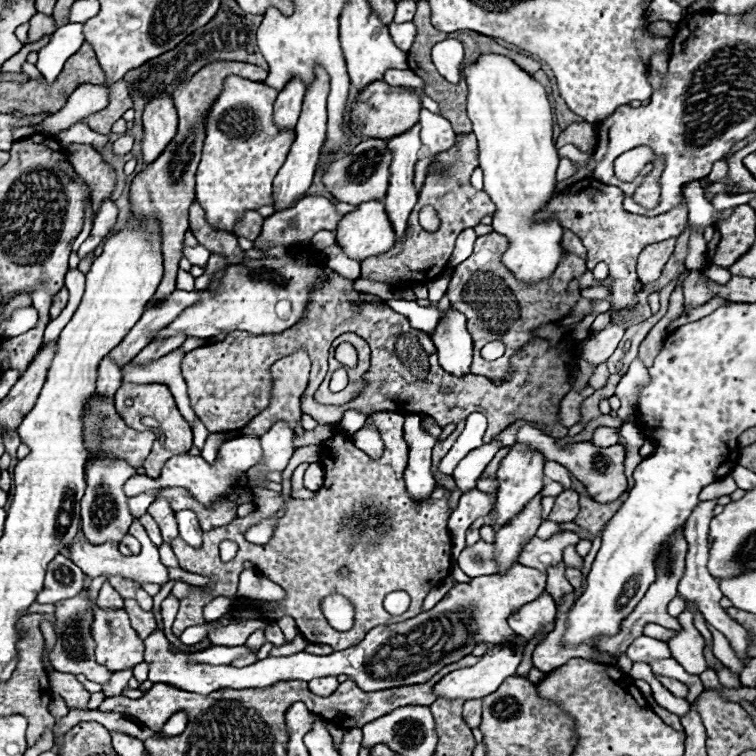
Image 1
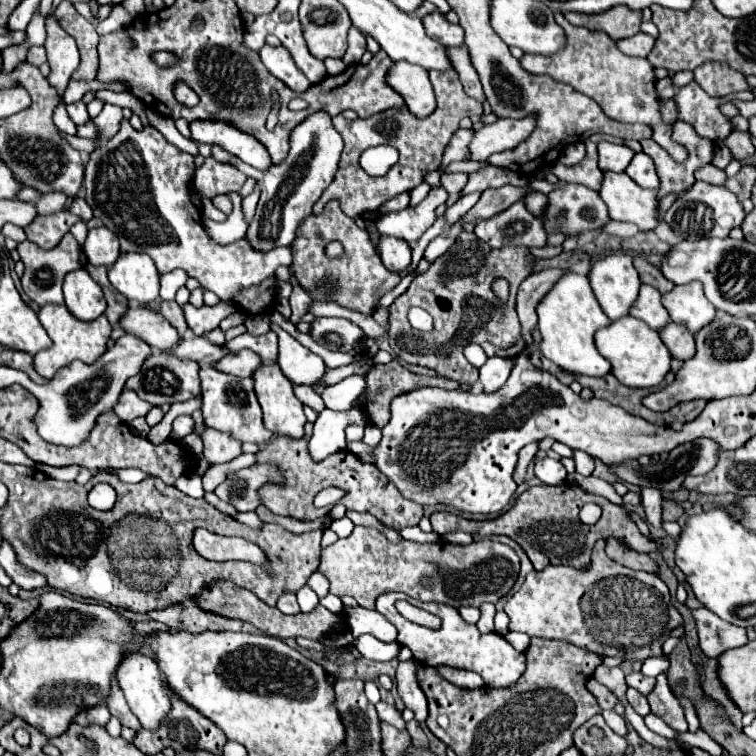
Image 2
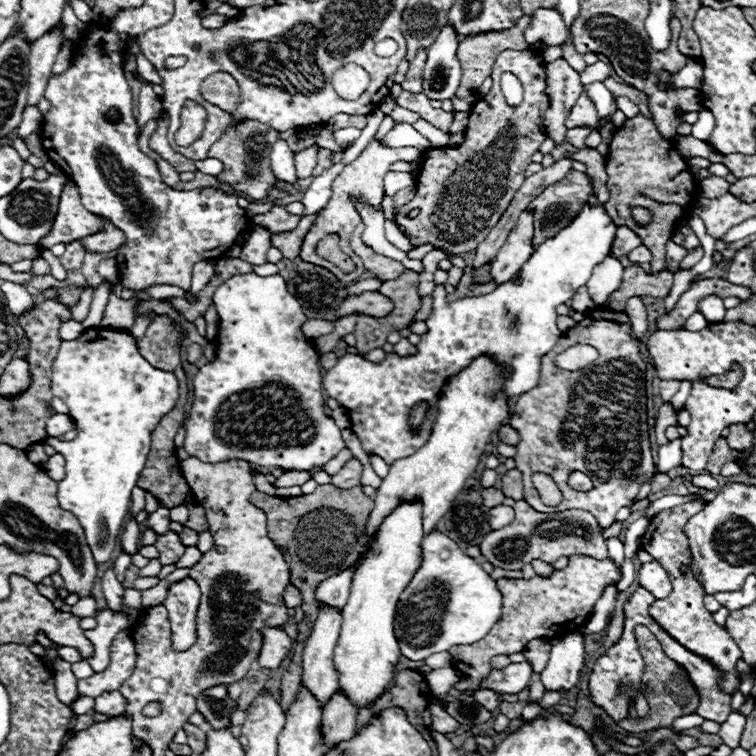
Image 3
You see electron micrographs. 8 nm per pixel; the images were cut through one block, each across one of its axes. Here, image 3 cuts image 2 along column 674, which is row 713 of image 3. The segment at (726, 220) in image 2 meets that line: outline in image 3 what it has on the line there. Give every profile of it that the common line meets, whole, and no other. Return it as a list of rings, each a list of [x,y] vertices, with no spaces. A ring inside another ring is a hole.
[[[212,686],[196,698],[196,710],[212,728],[222,730],[230,728],[230,716],[238,710],[238,704],[228,696],[228,686]]]

